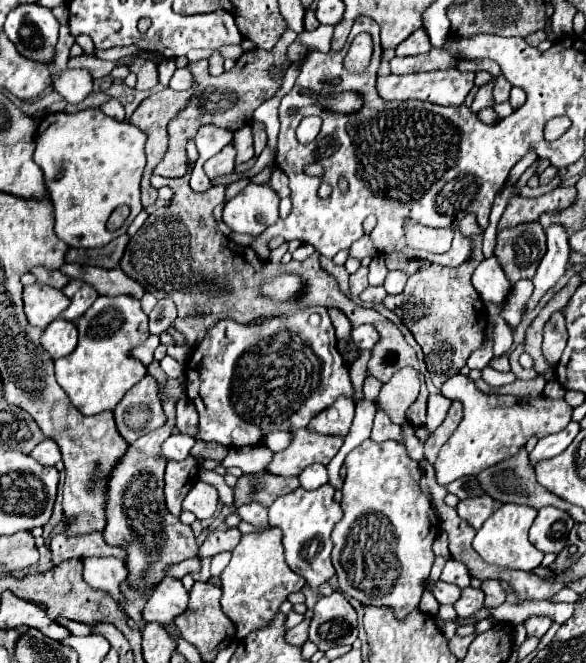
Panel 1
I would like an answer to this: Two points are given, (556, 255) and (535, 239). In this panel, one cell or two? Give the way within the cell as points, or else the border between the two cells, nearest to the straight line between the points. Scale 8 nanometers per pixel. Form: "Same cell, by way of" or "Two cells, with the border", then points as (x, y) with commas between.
Two cells, with the border (532, 280), (538, 270), (540, 261), (542, 261), (547, 251), (545, 230)

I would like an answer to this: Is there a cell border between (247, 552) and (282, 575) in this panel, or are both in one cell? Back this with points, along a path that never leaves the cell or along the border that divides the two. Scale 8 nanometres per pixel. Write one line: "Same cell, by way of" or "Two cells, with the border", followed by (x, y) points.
Same cell, by way of (262, 569)

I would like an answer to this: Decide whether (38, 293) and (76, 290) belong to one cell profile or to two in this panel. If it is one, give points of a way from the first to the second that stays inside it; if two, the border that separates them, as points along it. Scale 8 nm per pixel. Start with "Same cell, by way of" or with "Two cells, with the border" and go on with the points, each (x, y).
Two cells, with the border (60, 317), (61, 314), (70, 306), (71, 303), (70, 299), (68, 299), (68, 296), (62, 290)

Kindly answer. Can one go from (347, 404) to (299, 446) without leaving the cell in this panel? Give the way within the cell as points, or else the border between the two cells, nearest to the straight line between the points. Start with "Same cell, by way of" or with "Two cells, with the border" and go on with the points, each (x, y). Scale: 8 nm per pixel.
Two cells, with the border (307, 427), (310, 428), (312, 431), (315, 431), (316, 433), (321, 433), (322, 435), (339, 435), (340, 437), (344, 438)

